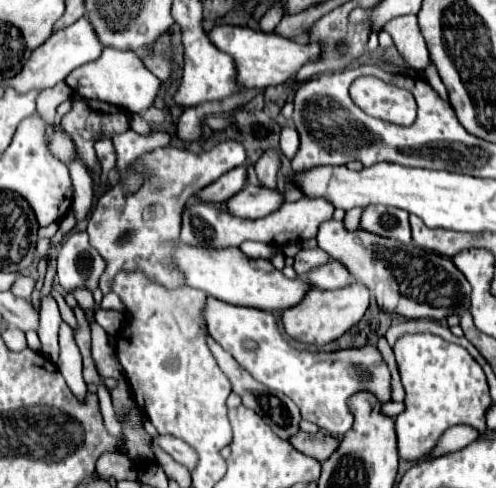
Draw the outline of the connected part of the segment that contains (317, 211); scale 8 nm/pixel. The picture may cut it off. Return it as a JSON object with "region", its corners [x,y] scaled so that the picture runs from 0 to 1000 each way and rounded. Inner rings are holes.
{"region":[[[605,406],[601,414],[569,418],[565,430],[556,430],[524,451],[484,451],[423,418],[395,414],[395,418],[371,426],[363,488],[379,504],[407,504],[407,508],[464,508],[464,504],[484,504],[492,492],[577,504],[589,496],[613,496],[621,488],[633,488],[641,475],[641,463],[649,455],[665,451],[669,434],[673,434],[673,422],[665,414],[657,414],[653,406]]]}

